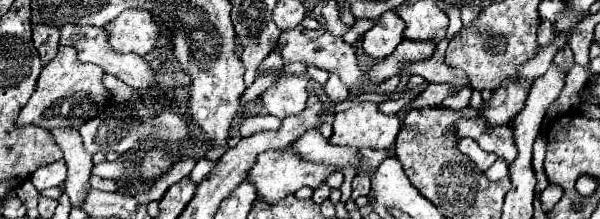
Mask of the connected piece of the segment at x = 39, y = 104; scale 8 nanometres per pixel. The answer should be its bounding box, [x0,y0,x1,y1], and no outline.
[16,46,108,130]

